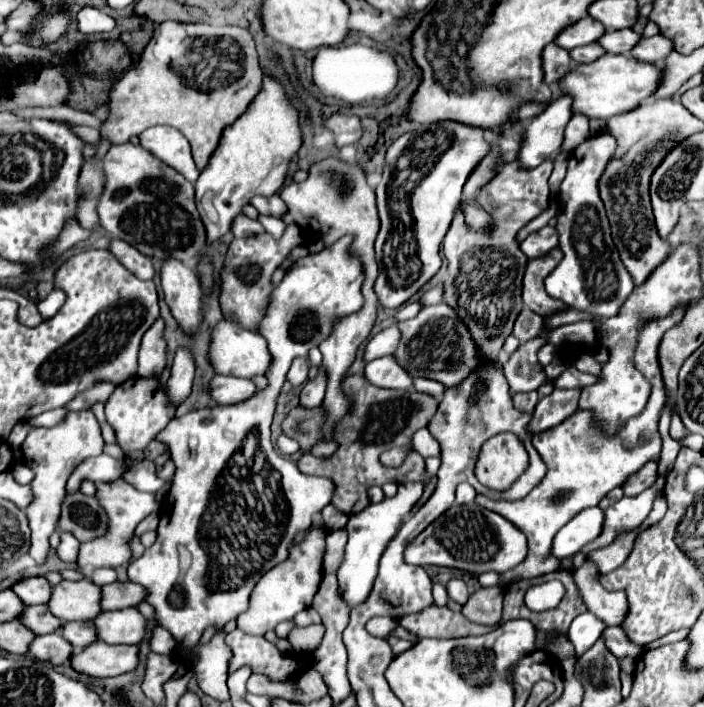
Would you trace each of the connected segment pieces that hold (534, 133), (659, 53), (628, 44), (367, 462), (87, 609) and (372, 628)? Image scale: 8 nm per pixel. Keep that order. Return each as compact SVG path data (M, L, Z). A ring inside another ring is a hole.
M559 95L551 103L547 103L547 107L535 119L525 125L523 145L519 149L519 161L523 169L533 169L553 153L557 153L563 143L565 127L573 115L571 105L571 95Z
M655 35L649 39L643 39L633 51L631 57L639 57L639 61L655 61L663 63L665 57L673 51L673 41L665 35Z
M619 29L603 35L603 41L599 45L605 45L609 53L629 53L641 39L643 35L635 33L633 29Z
M349 375L347 381L343 381L343 389L351 399L351 409L335 429L335 441L339 441L339 449L331 455L329 461L321 461L317 457L305 455L299 459L297 467L309 475L331 477L337 485L331 503L345 515L355 515L361 513L371 503L367 497L367 489L371 485L383 487L385 483L399 485L405 481L417 481L425 485L429 481L425 471L425 461L417 453L409 453L409 457L401 467L383 467L379 463L379 455L385 449L407 445L417 429L429 425L439 403L435 397L415 391L415 387L405 391L383 389L371 385L363 375Z
M63 581L55 587L55 595L47 603L63 621L93 621L101 615L101 587L83 581Z
M369 619L367 621L367 625L365 625L365 629L371 633L371 635L377 635L377 637L381 637L381 639L387 639L387 641L393 641L393 639L389 639L389 633L393 631L397 627L397 621L395 619Z

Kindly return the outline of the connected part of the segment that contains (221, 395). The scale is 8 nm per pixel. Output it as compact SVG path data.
M217 375L211 381L211 397L217 399L219 405L235 405L251 399L257 393L257 387L251 379Z

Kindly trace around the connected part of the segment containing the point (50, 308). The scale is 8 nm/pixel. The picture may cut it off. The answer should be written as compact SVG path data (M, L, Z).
M53 289L47 299L37 303L37 309L39 309L39 313L43 313L45 319L49 319L63 307L63 303L65 303L65 293L61 289Z

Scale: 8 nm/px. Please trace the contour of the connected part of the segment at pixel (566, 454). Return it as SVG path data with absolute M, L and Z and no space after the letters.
M675 309L675 313L671 317L651 321L651 325L643 327L641 337L639 337L639 345L635 349L635 367L651 381L653 391L651 391L647 409L639 417L635 417L635 421L627 421L627 425L623 427L623 433L619 433L619 437L615 437L615 441L603 441L603 437L595 437L595 433L591 433L591 429L587 429L587 421L591 421L591 417L587 417L587 413L583 413L583 411L577 411L567 421L563 421L563 425L557 425L555 429L547 429L543 433L533 435L533 445L539 451L539 455L543 457L543 461L547 463L549 471L543 477L543 481L527 497L523 497L519 501L493 501L483 494L477 494L477 505L509 519L513 525L517 525L525 533L525 537L529 541L529 555L523 561L523 565L517 565L515 569L501 575L501 579L505 583L557 571L559 561L549 555L555 533L563 525L567 525L571 521L571 517L575 517L575 513L579 513L587 507L595 507L611 489L621 487L645 463L659 461L661 435L659 435L657 425L659 425L659 413L661 413L665 399L667 399L667 391L665 391L657 351L659 351L659 343L661 343L665 331L671 329L673 325L677 325L683 319L681 317L683 313L685 313L685 309Z

